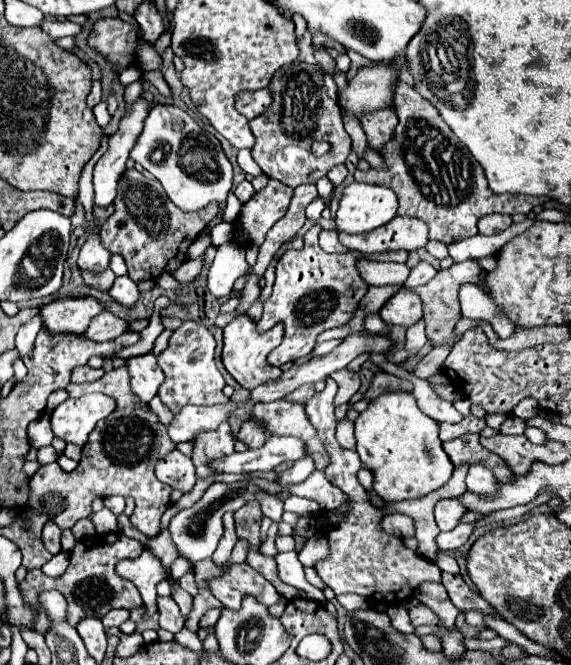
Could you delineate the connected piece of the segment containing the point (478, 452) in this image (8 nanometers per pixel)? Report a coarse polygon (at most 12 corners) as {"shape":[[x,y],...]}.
{"shape":[[477,433],[443,443],[455,467],[483,463],[501,483],[517,475],[499,455],[483,449]]}

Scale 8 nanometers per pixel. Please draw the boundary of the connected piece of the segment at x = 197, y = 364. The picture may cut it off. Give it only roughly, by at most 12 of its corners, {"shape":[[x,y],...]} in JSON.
{"shape":[[185,321],[157,357],[165,373],[161,401],[217,405],[223,375],[215,365],[215,339]]}

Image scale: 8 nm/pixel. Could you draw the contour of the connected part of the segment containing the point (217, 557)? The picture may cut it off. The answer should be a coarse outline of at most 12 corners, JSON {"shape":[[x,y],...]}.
{"shape":[[233,513],[223,515],[223,533],[213,561],[227,563],[239,537],[235,535]]}

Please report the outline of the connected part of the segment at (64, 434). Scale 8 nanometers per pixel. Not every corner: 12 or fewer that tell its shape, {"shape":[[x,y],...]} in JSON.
{"shape":[[101,393],[69,397],[51,413],[55,435],[85,445],[115,401]]}

